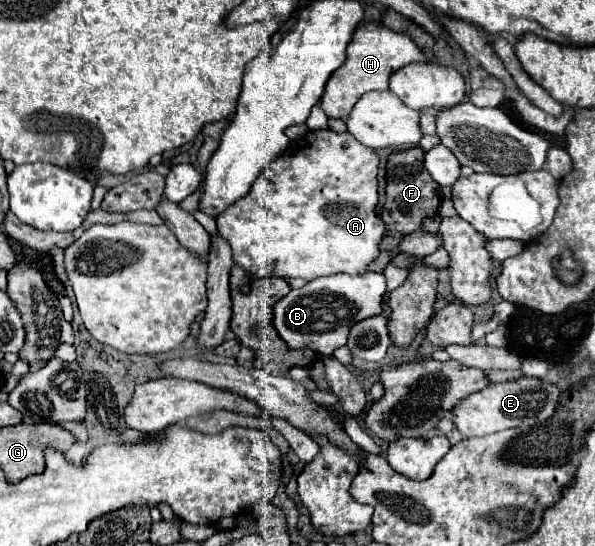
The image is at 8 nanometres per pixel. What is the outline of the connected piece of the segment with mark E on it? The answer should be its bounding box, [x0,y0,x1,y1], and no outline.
[451,377,559,437]

